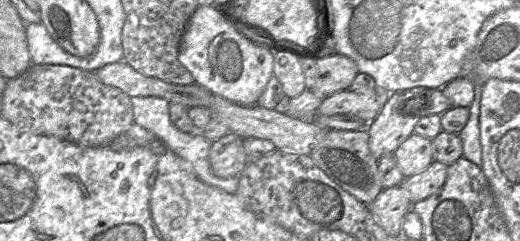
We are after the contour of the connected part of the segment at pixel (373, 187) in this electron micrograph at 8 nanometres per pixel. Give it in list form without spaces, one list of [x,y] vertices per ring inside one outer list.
[[[366,129],[328,130],[309,157],[330,179],[366,205],[371,204],[384,190],[378,174],[379,160],[371,153]]]

